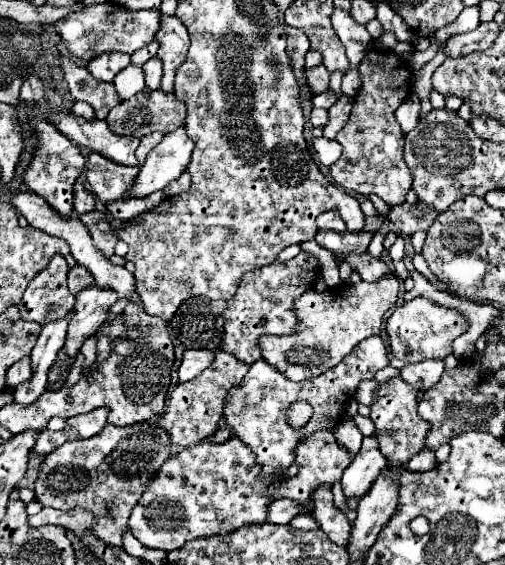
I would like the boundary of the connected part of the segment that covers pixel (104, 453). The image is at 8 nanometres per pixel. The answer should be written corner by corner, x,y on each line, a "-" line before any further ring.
155,421
135,423
131,427
115,427
113,423
107,423
99,435
93,435
91,439
65,443
43,459
39,477
37,477
35,489
33,489
35,499
43,507
53,507
53,509
61,509
61,511
71,511
77,507
91,511
93,519
95,519
95,525
89,529
91,535
95,535
97,539
101,539
109,545
121,547
131,509
135,507
135,503
139,503
139,497
143,495
147,483
155,477
155,471
169,457
171,457
171,437

